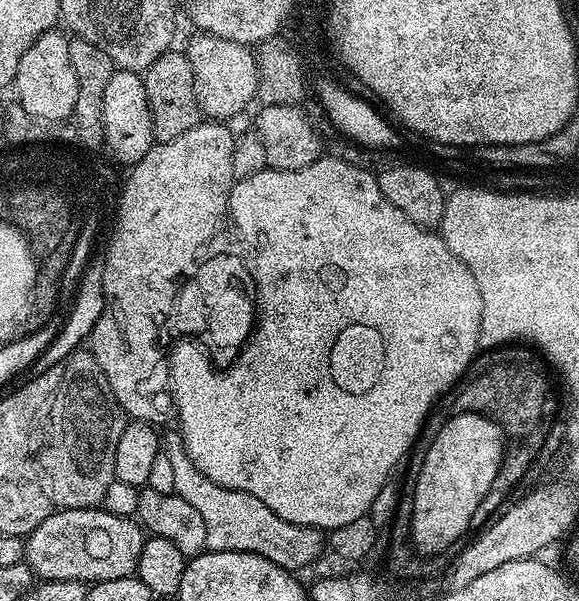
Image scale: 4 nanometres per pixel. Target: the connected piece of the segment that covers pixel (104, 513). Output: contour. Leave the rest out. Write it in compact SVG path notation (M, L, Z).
M104 508L91 510L54 509L53 513L39 524L24 539L24 565L38 579L50 582L80 582L92 584L131 578L137 573L139 552L147 537L140 521L115 516Z

